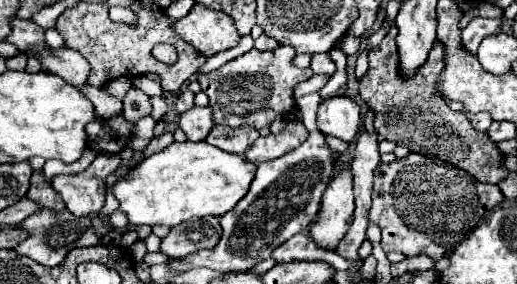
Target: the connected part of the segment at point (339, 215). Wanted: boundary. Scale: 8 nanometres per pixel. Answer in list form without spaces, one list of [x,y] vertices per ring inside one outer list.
[[[342,167],[334,181],[328,185],[316,223],[310,227],[310,237],[324,251],[336,251],[352,225],[354,215],[354,193],[352,173]]]

